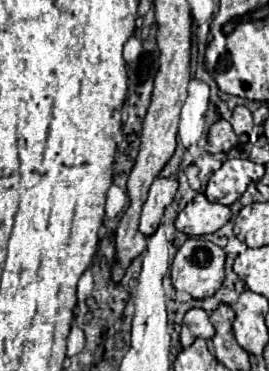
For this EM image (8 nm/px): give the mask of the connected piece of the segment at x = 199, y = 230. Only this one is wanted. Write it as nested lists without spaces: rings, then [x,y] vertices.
[[[198,194],[176,218],[176,228],[188,236],[204,236],[222,228],[230,220],[230,206],[210,202]]]

